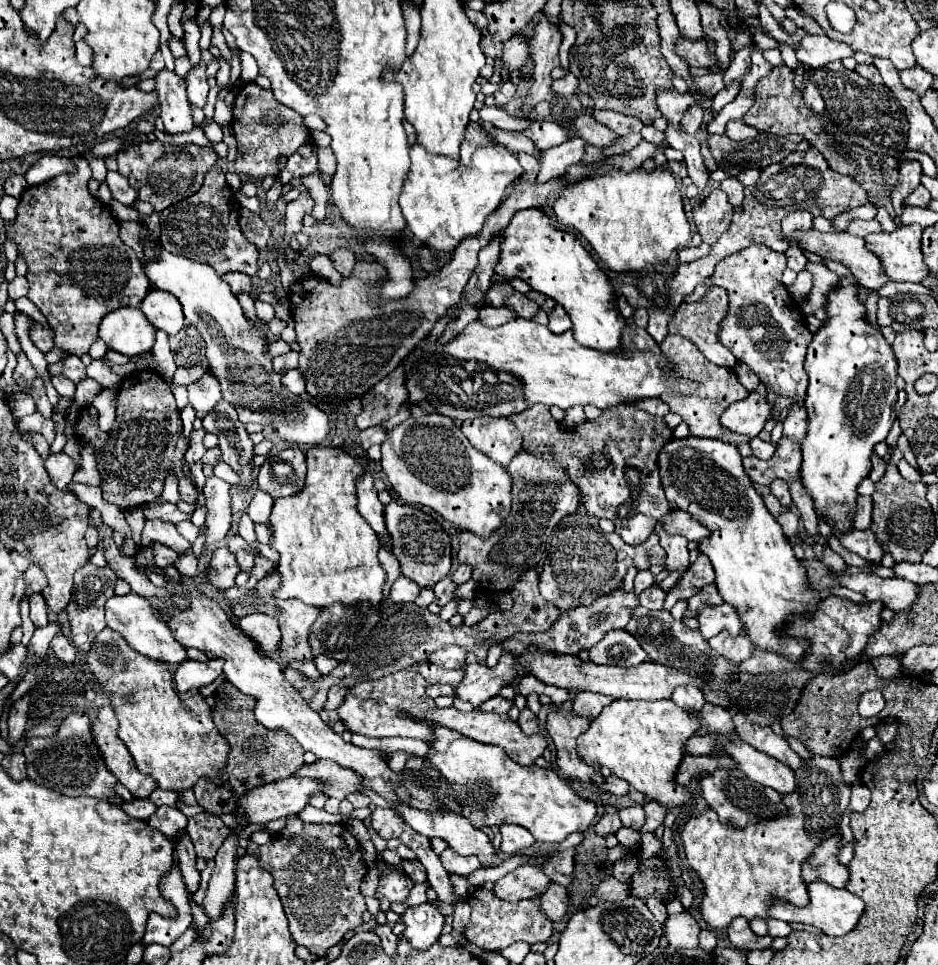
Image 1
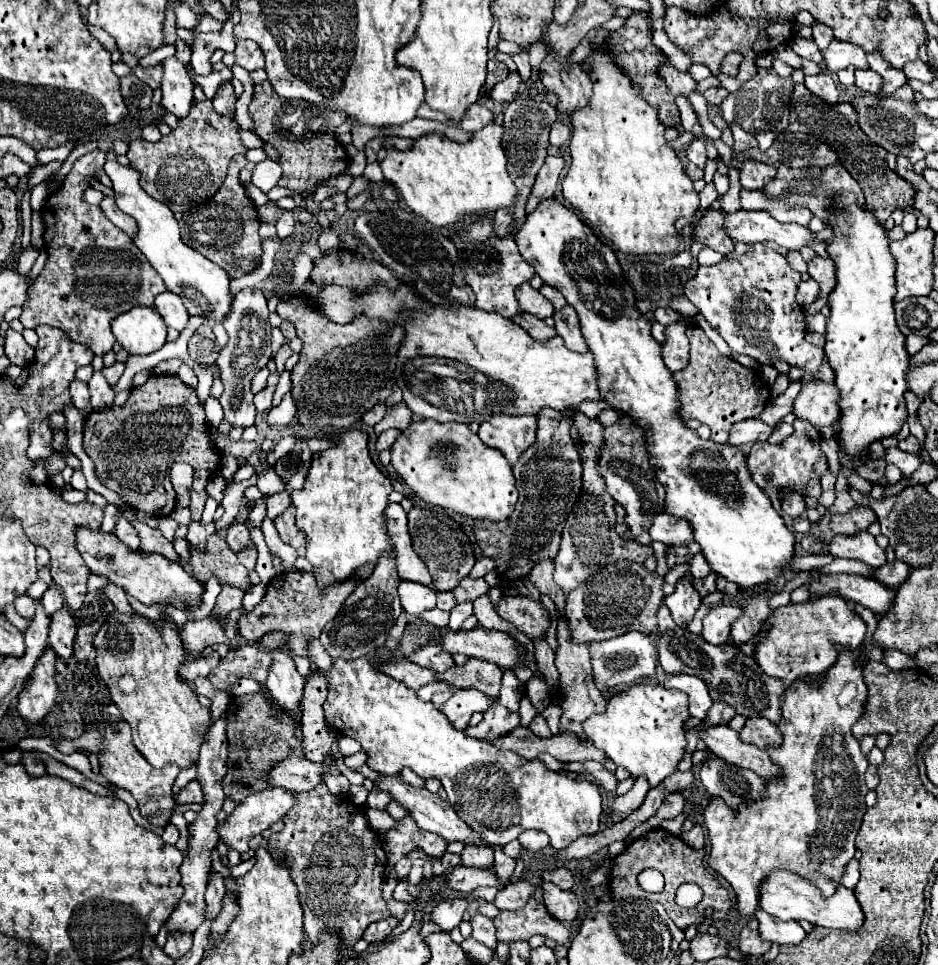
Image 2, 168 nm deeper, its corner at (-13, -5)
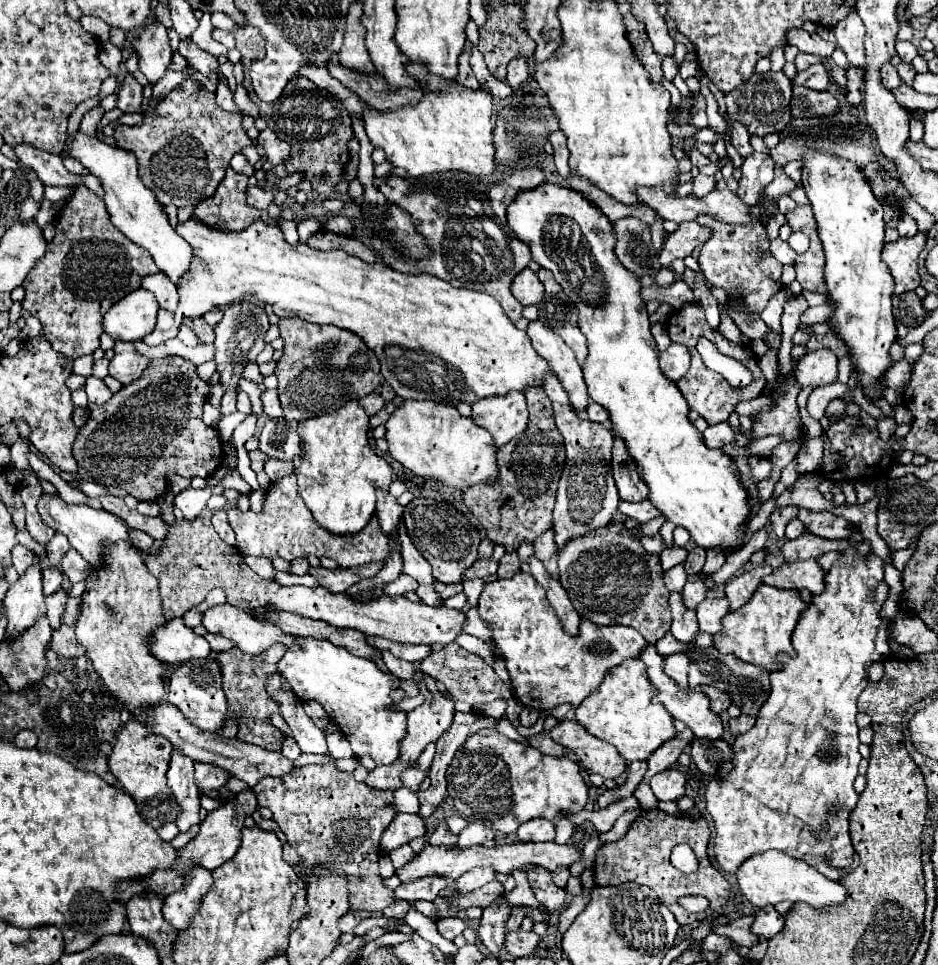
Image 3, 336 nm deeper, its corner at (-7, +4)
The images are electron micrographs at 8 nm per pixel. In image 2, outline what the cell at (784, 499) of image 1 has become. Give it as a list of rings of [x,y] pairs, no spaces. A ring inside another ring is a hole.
[[[797,492],[787,494],[787,496],[783,498],[783,502],[781,502],[781,508],[783,508],[783,512],[785,512],[789,518],[797,518],[797,516],[801,516],[801,514],[807,510],[807,508],[805,508],[805,502],[803,502],[803,496],[797,494]]]

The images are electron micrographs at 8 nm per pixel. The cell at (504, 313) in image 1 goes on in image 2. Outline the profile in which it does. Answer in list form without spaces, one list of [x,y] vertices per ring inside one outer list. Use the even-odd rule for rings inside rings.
[[[519,312],[519,314],[515,314],[511,320],[513,320],[515,324],[519,324],[519,326],[523,326],[535,340],[545,340],[545,338],[551,338],[551,336],[557,334],[555,328],[549,328],[541,318],[529,316],[527,312]]]

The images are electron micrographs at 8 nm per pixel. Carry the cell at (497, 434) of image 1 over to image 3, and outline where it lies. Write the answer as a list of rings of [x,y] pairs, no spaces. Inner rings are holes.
[[[509,391],[507,395],[491,395],[489,399],[475,401],[471,419],[487,429],[497,447],[509,443],[515,435],[527,427],[527,403],[521,391]]]

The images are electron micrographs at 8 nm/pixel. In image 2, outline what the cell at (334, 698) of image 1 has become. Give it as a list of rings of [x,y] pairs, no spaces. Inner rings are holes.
[[[335,660],[335,668],[325,672],[329,680],[329,694],[323,704],[325,720],[333,724],[341,734],[357,738],[369,754],[369,768],[383,774],[399,774],[401,768],[409,766],[421,778],[437,778],[445,794],[463,816],[463,822],[471,824],[477,832],[483,832],[489,846],[505,846],[517,838],[523,830],[535,828],[551,838],[551,846],[561,850],[583,834],[595,834],[601,824],[601,794],[599,788],[589,780],[567,778],[563,772],[551,772],[541,760],[523,760],[515,752],[503,752],[485,740],[477,740],[457,730],[445,714],[433,708],[431,702],[421,702],[415,692],[393,680],[391,676],[373,670],[369,660]]]

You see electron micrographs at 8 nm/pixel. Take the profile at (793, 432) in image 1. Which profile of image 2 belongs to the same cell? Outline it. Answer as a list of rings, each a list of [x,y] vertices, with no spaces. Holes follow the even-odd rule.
[[[811,382],[801,388],[793,404],[793,414],[799,420],[807,420],[815,428],[831,426],[839,416],[835,386],[823,382]]]

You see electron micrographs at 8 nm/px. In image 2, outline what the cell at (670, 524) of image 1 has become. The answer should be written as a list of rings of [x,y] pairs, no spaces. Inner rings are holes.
[[[663,512],[655,516],[649,534],[653,540],[665,542],[667,546],[687,546],[693,540],[693,526],[685,518]]]

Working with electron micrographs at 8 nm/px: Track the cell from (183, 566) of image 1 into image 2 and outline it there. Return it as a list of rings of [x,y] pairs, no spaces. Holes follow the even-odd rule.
[[[191,522],[189,524],[189,534],[187,534],[187,540],[191,542],[191,546],[195,546],[197,550],[203,550],[205,544],[207,544],[207,536],[215,532],[215,526],[209,524],[209,526],[203,526],[201,522]]]

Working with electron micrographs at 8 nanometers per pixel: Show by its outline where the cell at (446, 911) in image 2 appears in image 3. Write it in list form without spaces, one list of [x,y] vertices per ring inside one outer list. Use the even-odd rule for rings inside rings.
[[[477,867],[473,871],[467,871],[465,875],[461,875],[455,883],[457,883],[457,891],[473,891],[477,887],[483,887],[489,881],[495,881],[495,869],[493,867]]]

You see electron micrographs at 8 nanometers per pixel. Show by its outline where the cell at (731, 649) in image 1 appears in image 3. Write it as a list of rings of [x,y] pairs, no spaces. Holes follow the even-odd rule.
[[[765,565],[765,567],[757,567],[757,569],[751,569],[751,571],[745,571],[745,573],[737,575],[735,579],[727,581],[725,593],[727,593],[727,599],[731,603],[731,611],[737,611],[739,607],[743,607],[753,597],[755,589],[761,583],[761,577],[769,575],[771,571],[773,569],[769,565]]]

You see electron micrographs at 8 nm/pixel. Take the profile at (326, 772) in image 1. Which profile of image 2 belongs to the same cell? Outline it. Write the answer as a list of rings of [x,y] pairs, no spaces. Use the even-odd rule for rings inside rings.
[[[287,758],[283,764],[277,764],[271,770],[271,786],[289,788],[291,792],[307,792],[323,784],[323,774],[327,772],[325,764],[309,762],[305,758]]]

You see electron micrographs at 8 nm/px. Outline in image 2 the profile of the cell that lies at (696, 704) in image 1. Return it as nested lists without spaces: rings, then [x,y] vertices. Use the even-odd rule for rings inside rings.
[[[673,674],[665,680],[665,688],[673,688],[679,692],[685,692],[689,696],[689,712],[691,716],[703,720],[707,716],[707,710],[711,708],[713,700],[709,696],[709,688],[699,680],[697,676],[687,676],[687,674]]]

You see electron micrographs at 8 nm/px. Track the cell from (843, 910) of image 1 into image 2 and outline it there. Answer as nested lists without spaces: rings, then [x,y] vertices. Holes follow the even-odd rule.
[[[783,870],[773,872],[773,876],[767,876],[767,882],[763,882],[761,910],[765,910],[767,914],[771,914],[779,920],[795,920],[795,922],[807,920],[813,926],[849,930],[849,932],[859,930],[865,922],[865,912],[861,910],[853,890],[839,884],[839,888],[835,890],[835,894],[831,898],[823,898],[823,896],[819,896],[819,890],[811,882],[807,882],[801,876],[795,876],[791,872],[783,872]]]

